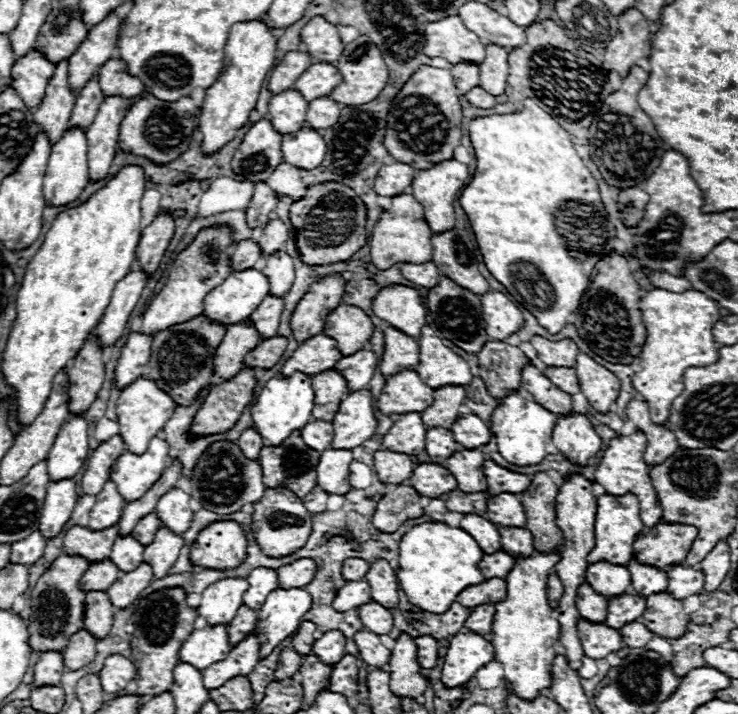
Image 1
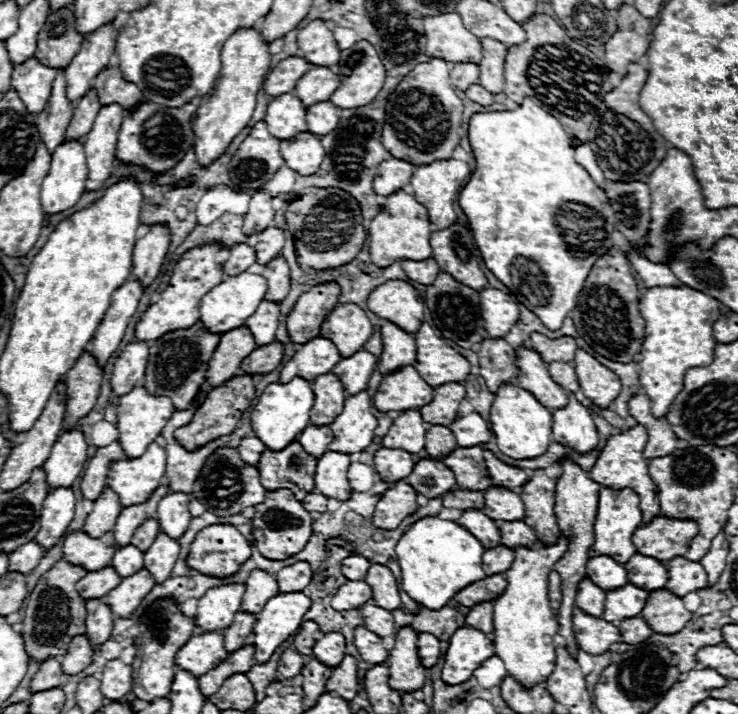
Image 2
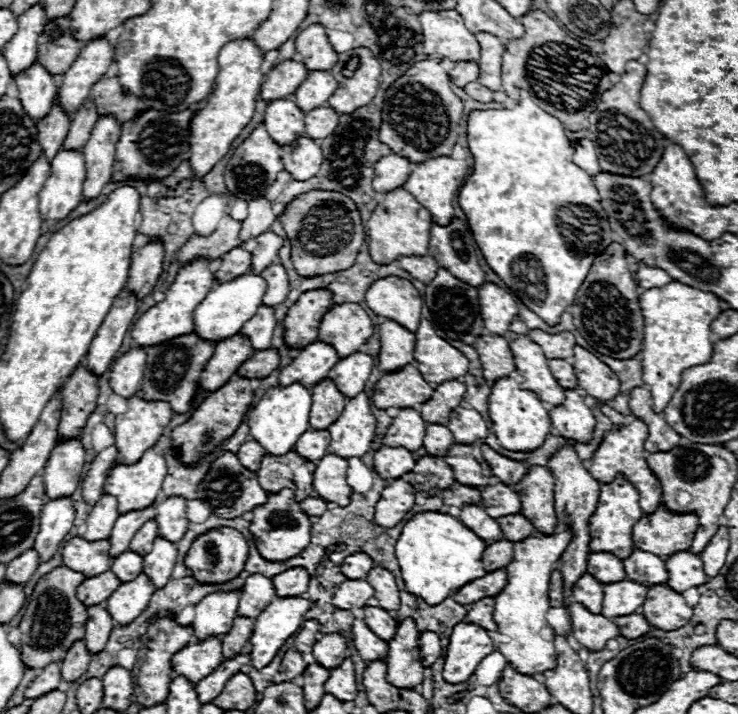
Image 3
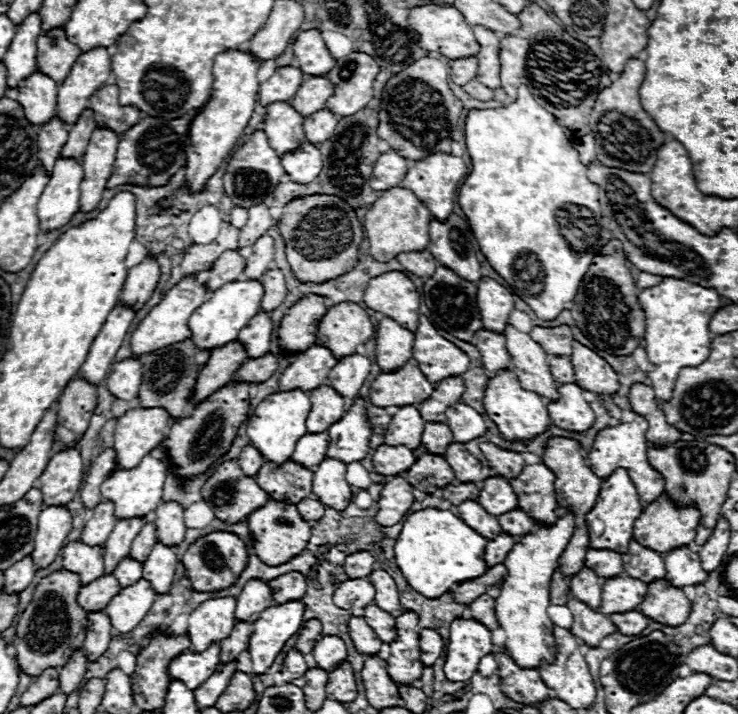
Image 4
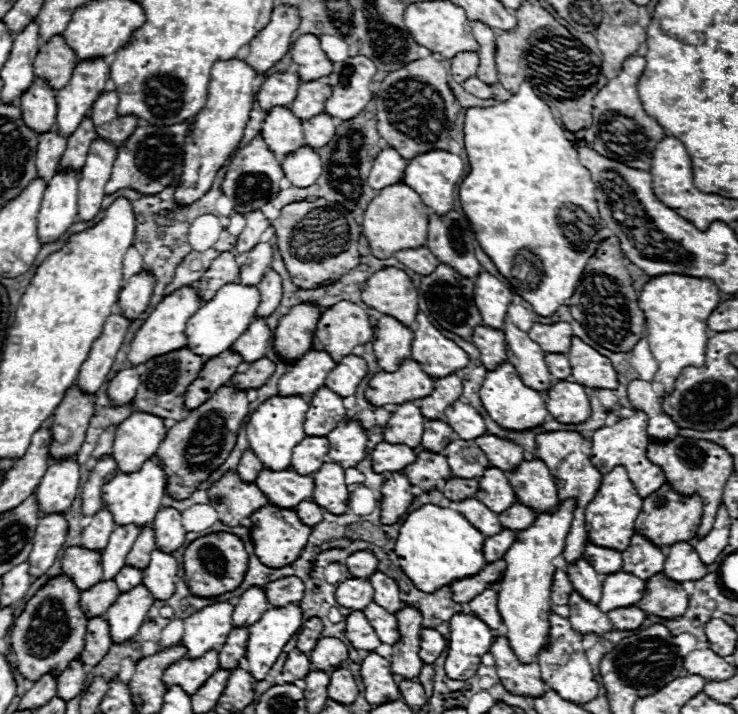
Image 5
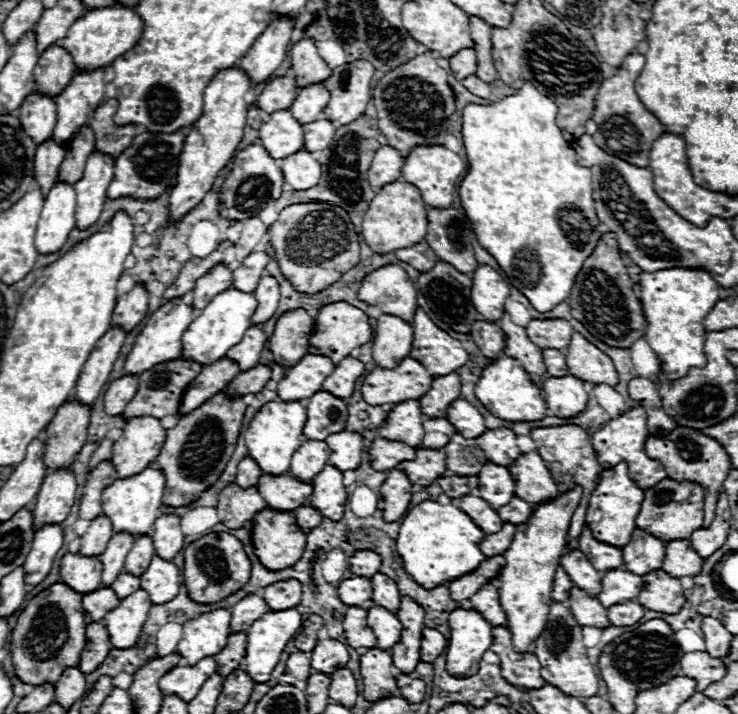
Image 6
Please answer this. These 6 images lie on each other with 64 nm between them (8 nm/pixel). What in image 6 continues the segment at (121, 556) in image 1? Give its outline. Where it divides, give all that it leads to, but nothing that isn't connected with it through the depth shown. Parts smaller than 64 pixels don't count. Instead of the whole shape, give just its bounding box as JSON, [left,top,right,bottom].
[112,572,140,600]

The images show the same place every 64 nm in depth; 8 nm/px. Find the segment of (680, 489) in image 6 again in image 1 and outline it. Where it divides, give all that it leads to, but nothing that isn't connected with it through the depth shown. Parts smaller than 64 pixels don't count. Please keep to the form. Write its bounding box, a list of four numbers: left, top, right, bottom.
[634,522,698,570]

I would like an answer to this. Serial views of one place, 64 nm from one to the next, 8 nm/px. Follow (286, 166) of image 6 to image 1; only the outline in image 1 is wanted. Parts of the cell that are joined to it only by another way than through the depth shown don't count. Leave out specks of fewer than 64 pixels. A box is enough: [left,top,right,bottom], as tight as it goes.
[282,128,326,170]

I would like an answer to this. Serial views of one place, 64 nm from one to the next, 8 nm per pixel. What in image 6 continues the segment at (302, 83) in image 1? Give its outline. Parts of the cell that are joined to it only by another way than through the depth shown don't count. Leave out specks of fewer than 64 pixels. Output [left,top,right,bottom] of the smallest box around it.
[290,84,330,124]

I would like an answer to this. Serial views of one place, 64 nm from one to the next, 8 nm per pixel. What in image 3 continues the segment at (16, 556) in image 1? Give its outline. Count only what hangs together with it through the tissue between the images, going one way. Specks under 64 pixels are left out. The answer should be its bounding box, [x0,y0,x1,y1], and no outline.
[6,550,38,584]

